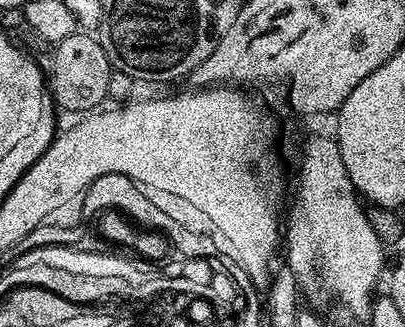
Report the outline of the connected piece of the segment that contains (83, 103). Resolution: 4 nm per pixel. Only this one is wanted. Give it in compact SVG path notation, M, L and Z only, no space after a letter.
M77 31L51 50L52 70L47 70L47 86L51 92L55 108L75 115L84 115L96 111L105 104L108 88L112 85L114 70L106 51L91 32Z

